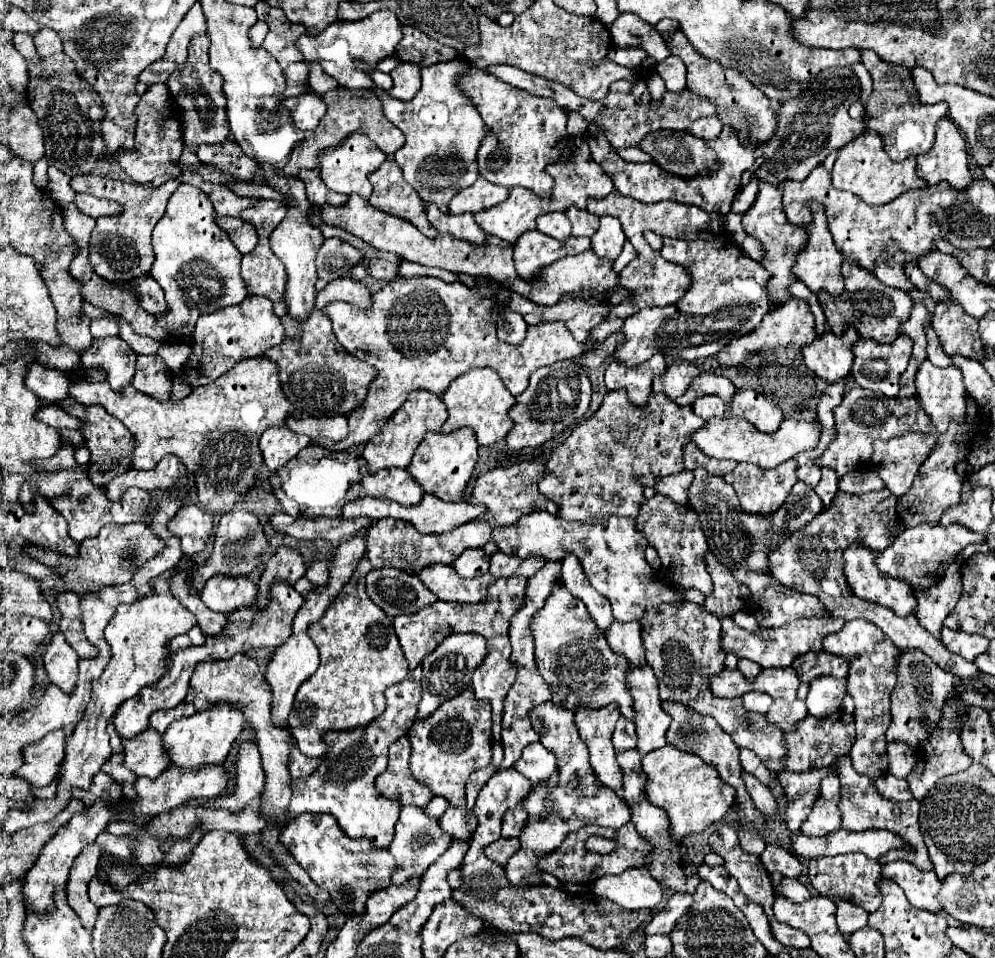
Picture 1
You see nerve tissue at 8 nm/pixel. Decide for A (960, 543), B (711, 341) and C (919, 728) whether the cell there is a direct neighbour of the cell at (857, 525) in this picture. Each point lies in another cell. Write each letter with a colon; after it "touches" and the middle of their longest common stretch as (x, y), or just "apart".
A: touches (886, 547)
B: apart
C: touches (934, 661)

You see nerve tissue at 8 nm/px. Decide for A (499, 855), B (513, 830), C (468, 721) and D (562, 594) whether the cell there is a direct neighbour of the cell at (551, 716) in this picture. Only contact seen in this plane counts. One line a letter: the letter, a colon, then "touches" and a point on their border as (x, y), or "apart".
A: touches (514, 853)
B: touches (526, 819)
C: apart
D: touches (561, 707)

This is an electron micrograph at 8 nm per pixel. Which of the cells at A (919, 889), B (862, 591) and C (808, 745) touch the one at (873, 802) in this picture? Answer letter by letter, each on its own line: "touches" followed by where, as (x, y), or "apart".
A: touches (908, 862)
B: apart
C: touches (839, 758)

